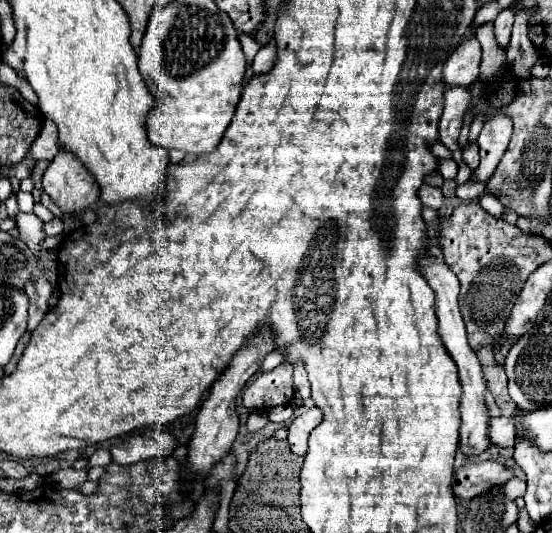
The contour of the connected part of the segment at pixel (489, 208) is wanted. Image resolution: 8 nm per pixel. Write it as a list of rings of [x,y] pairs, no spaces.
[[[485,191],[483,193],[479,199],[479,204],[487,213],[494,215],[495,217],[502,217],[504,206],[490,192]]]

